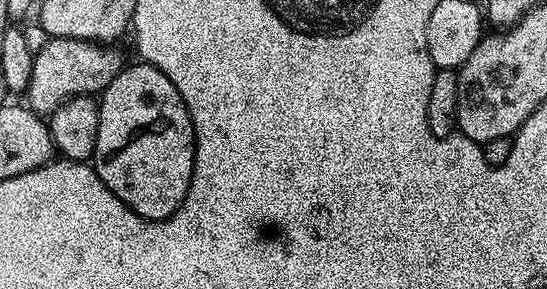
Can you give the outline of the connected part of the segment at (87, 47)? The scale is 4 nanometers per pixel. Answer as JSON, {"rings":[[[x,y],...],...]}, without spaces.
{"rings":[[[52,37],[47,39],[41,51],[34,55],[32,79],[24,91],[24,97],[27,97],[25,100],[29,108],[35,113],[49,115],[73,97],[101,94],[123,68],[124,60],[122,61],[114,47],[107,47],[96,41]]]}

